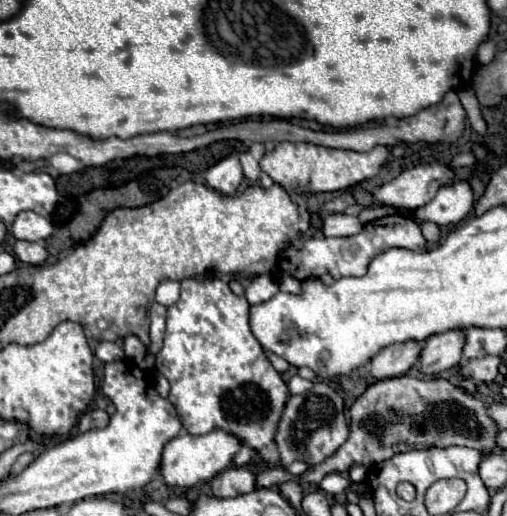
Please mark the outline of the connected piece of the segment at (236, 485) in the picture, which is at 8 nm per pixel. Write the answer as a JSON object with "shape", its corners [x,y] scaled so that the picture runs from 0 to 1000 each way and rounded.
{"shape":[[[458,903],[434,915],[430,922],[422,922],[414,934],[414,946],[418,946],[418,961],[426,965],[462,965],[485,953],[497,953],[501,934],[505,934],[505,922],[493,911]]]}

